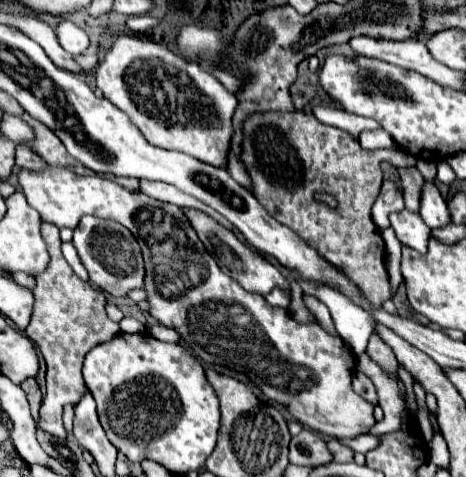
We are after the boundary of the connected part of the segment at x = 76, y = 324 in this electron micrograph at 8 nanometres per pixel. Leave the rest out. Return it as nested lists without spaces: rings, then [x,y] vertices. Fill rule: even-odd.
[[[43,223],[41,235],[45,237],[45,245],[49,249],[51,259],[45,273],[41,273],[41,277],[35,277],[37,279],[37,285],[33,287],[35,305],[31,321],[25,329],[27,337],[31,337],[39,345],[47,363],[47,395],[41,403],[39,409],[41,419],[36,422],[36,427],[57,439],[65,439],[65,429],[61,421],[63,405],[65,403],[75,405],[87,391],[81,375],[83,359],[91,347],[109,341],[113,335],[117,335],[119,325],[107,317],[103,293],[91,287],[89,283],[81,281],[63,259],[59,229],[55,225]]]

